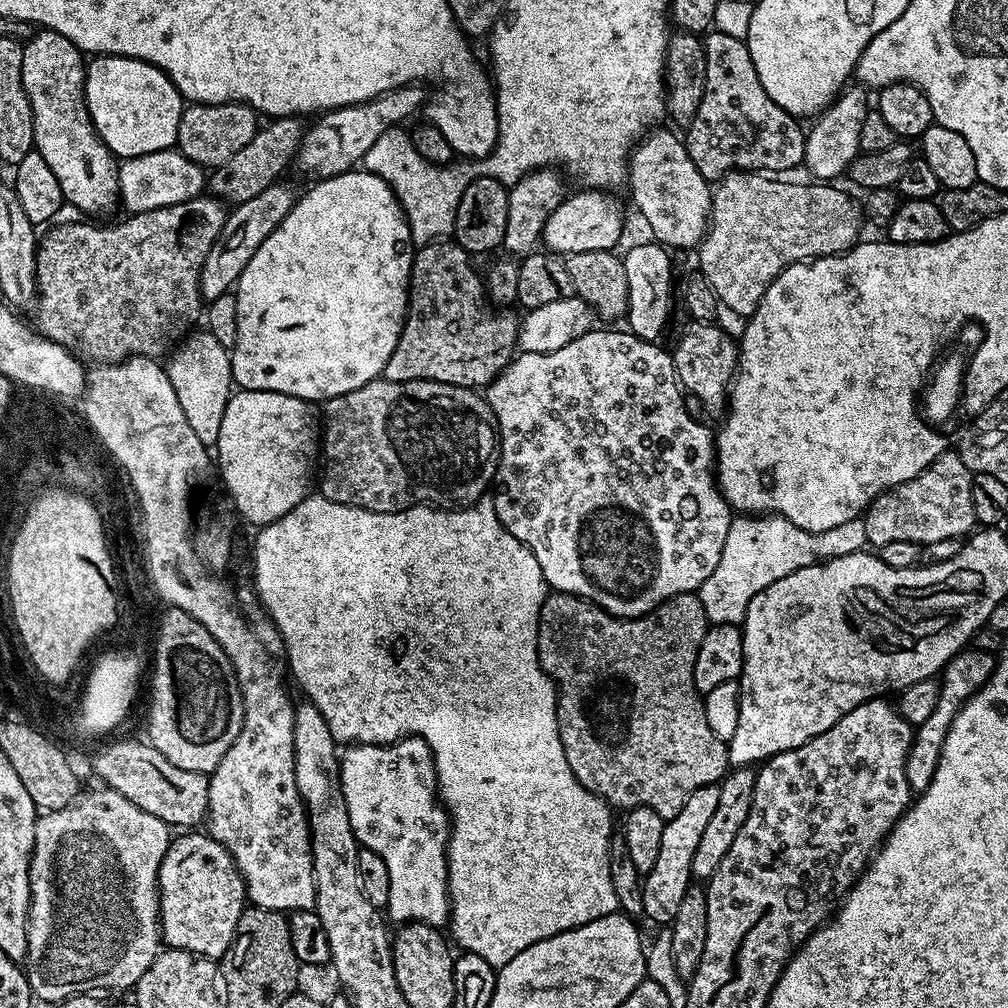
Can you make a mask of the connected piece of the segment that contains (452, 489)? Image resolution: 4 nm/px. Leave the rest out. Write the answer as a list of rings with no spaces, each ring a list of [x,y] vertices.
[[[377,378],[358,386],[358,390],[334,397],[322,408],[322,475],[318,492],[330,502],[371,512],[397,512],[415,504],[449,510],[468,508],[495,481],[497,459],[498,429],[492,411],[487,399],[470,388],[433,380],[390,382]]]

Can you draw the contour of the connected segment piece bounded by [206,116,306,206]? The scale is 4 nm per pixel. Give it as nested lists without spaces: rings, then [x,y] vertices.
[[[282,116],[267,121],[268,125],[257,127],[254,138],[234,154],[224,164],[217,164],[211,169],[206,180],[206,188],[216,199],[224,201],[225,205],[235,206],[242,202],[250,202],[250,198],[262,194],[271,184],[277,183],[280,176],[295,161],[296,151],[306,131],[305,125],[297,117]]]

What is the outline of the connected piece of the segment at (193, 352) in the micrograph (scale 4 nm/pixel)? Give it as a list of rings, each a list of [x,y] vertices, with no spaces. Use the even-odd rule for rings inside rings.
[[[207,330],[189,333],[177,345],[169,357],[166,371],[171,385],[182,405],[186,420],[193,427],[194,434],[205,447],[213,447],[218,440],[222,426],[222,416],[225,414],[226,402],[233,390],[232,359],[229,349],[222,347]]]

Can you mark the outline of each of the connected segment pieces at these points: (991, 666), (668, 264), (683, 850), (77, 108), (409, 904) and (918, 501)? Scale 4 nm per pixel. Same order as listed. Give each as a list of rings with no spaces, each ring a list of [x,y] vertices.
[[[971,646],[961,650],[953,660],[944,667],[939,677],[940,697],[934,706],[934,714],[926,718],[926,722],[915,725],[912,745],[906,754],[906,782],[914,794],[922,793],[926,786],[930,786],[930,778],[934,778],[934,770],[938,766],[938,758],[942,754],[942,744],[946,742],[946,736],[958,710],[974,693],[984,687],[984,684],[996,669],[996,656],[986,650],[974,649]]]
[[[659,242],[636,244],[628,253],[623,253],[628,287],[627,331],[649,342],[659,341],[664,327],[668,324],[668,315],[672,312],[672,260],[669,249]]]
[[[719,784],[702,786],[686,798],[686,806],[674,814],[674,818],[666,821],[662,830],[662,846],[658,850],[658,858],[654,861],[654,870],[643,877],[644,880],[644,912],[656,924],[671,925],[674,914],[678,914],[678,906],[682,906],[682,898],[686,898],[686,890],[693,879],[692,863],[694,849],[702,839],[702,833],[718,806]]]
[[[47,30],[27,37],[22,54],[22,86],[32,107],[35,151],[46,158],[46,166],[50,166],[54,178],[58,178],[58,186],[69,205],[72,203],[80,212],[108,212],[117,207],[120,198],[120,169],[117,157],[104,145],[104,139],[97,134],[88,113],[84,101],[85,67],[85,57],[70,38]]]
[[[407,736],[404,740],[395,740],[393,744],[354,744],[343,749],[340,756],[340,789],[346,802],[346,810],[350,814],[350,826],[356,835],[356,842],[361,848],[368,848],[382,862],[386,862],[386,874],[390,874],[390,898],[386,905],[386,916],[389,921],[397,920],[397,925],[431,924],[444,926],[450,920],[450,905],[448,903],[448,834],[450,817],[444,810],[444,805],[438,799],[436,791],[436,767],[430,746],[421,736]]]
[[[946,450],[922,474],[888,488],[872,499],[863,513],[868,544],[877,549],[886,542],[914,542],[926,545],[942,538],[964,538],[977,527],[974,502],[970,495],[973,472],[955,451]]]

